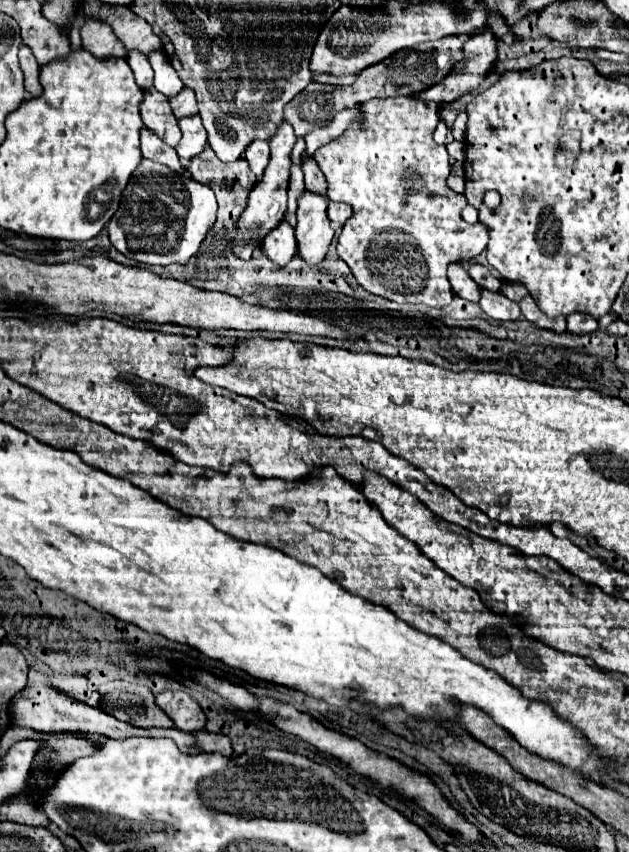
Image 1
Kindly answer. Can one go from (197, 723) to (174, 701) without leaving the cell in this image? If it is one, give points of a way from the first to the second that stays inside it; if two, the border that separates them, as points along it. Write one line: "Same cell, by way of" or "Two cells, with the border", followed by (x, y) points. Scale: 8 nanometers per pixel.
Same cell, by way of (195, 716), (177, 714)

